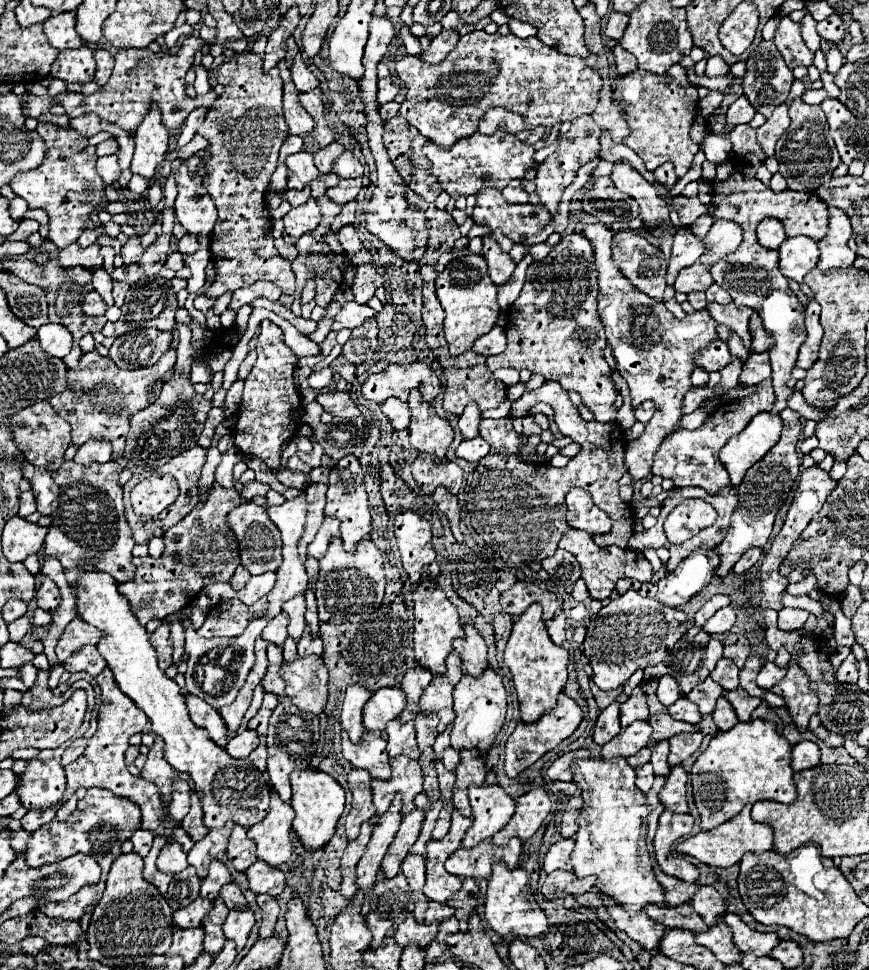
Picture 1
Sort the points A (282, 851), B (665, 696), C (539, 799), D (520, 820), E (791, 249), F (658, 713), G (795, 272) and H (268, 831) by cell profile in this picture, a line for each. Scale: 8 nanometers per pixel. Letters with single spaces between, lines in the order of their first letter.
A H
B
C D
E G
F

